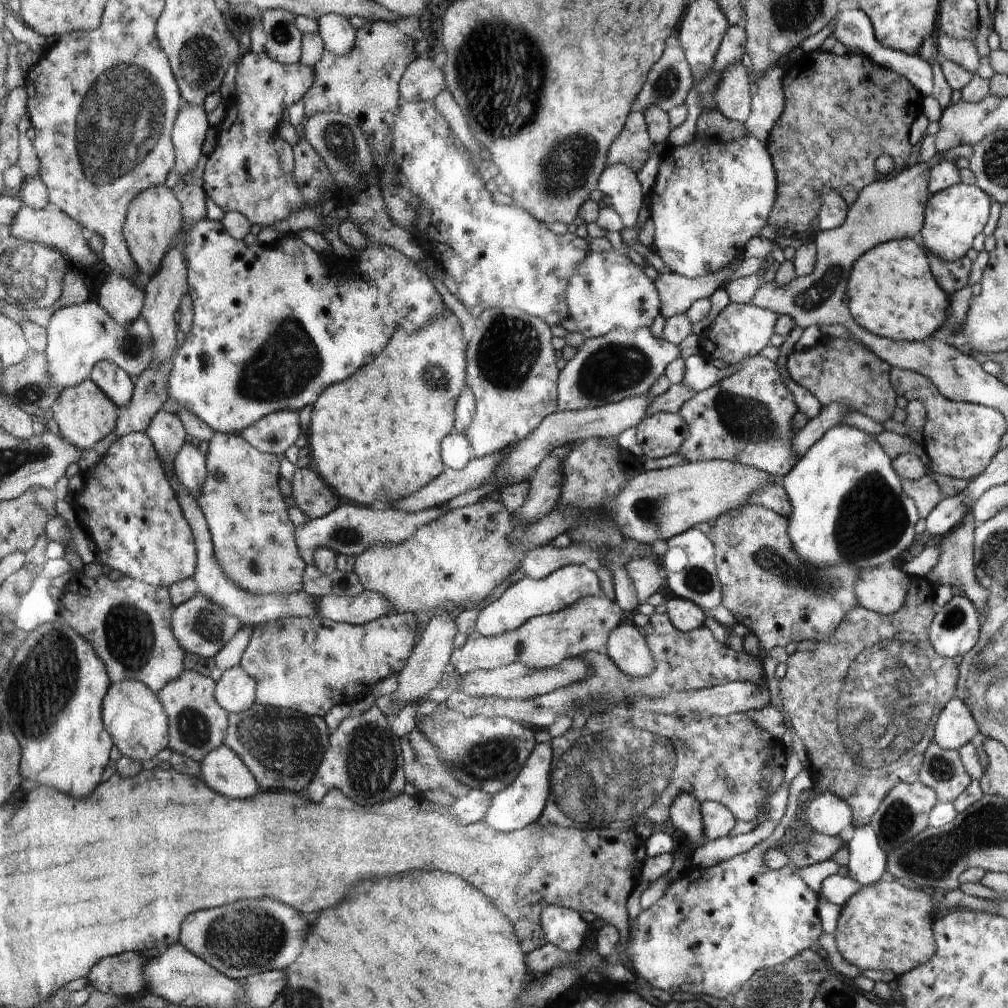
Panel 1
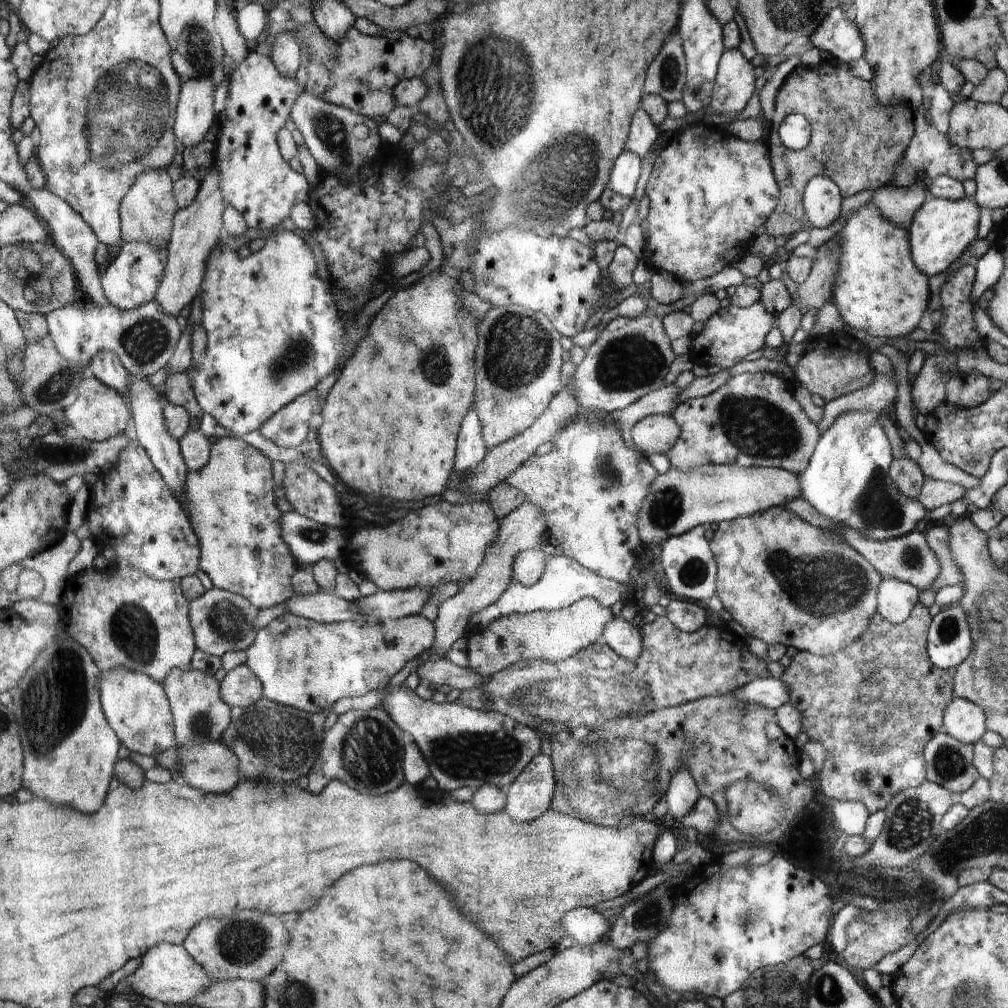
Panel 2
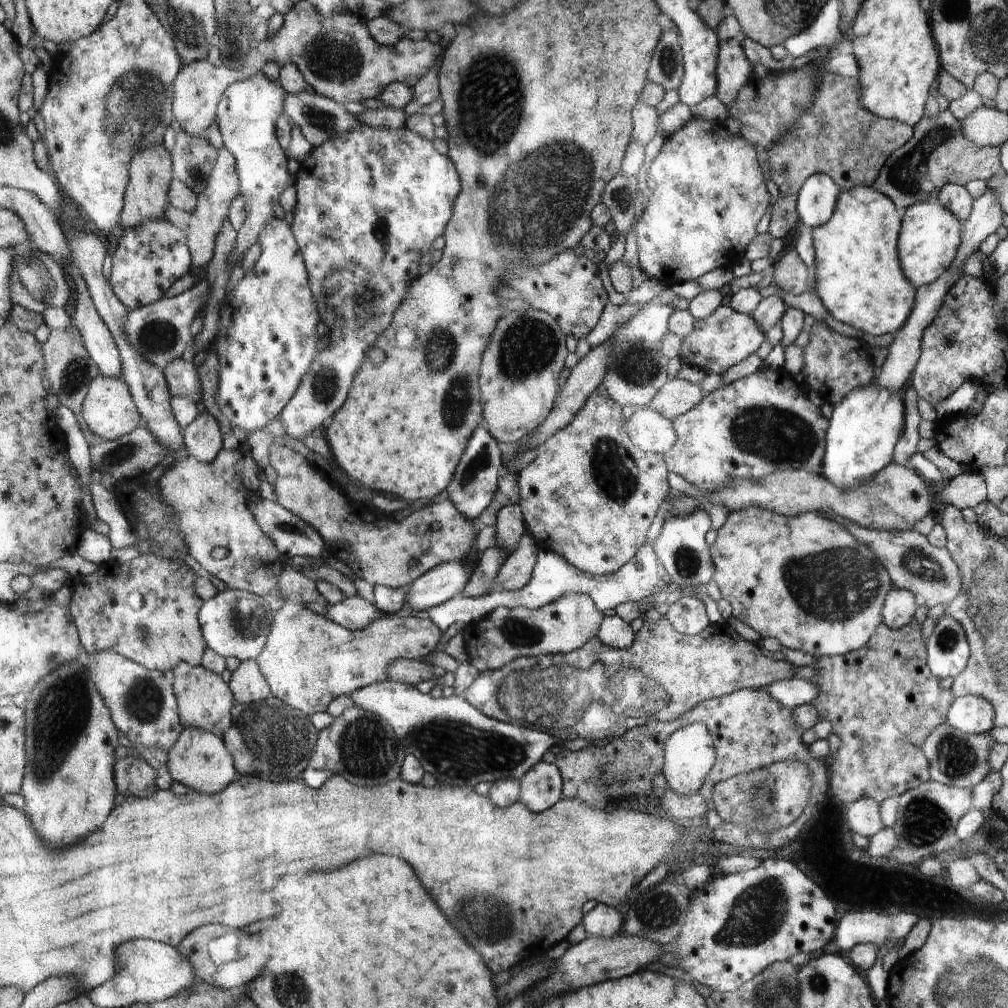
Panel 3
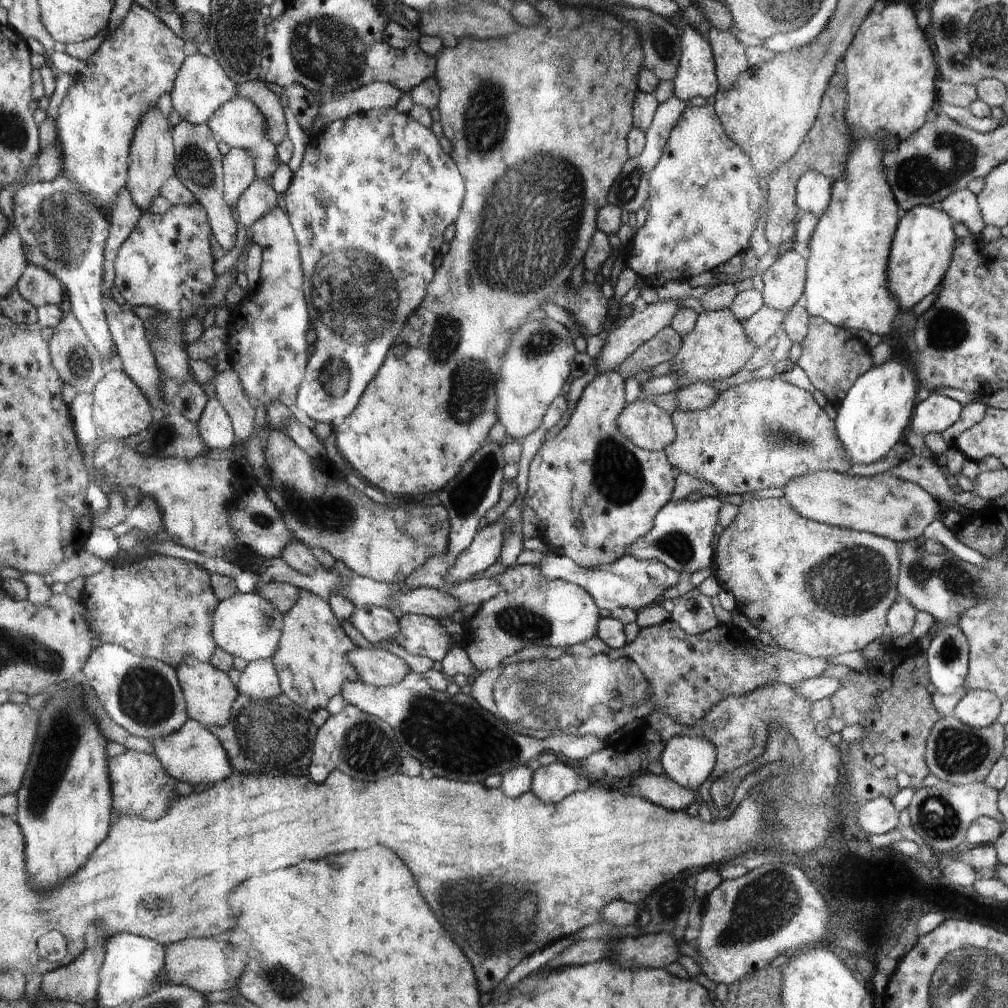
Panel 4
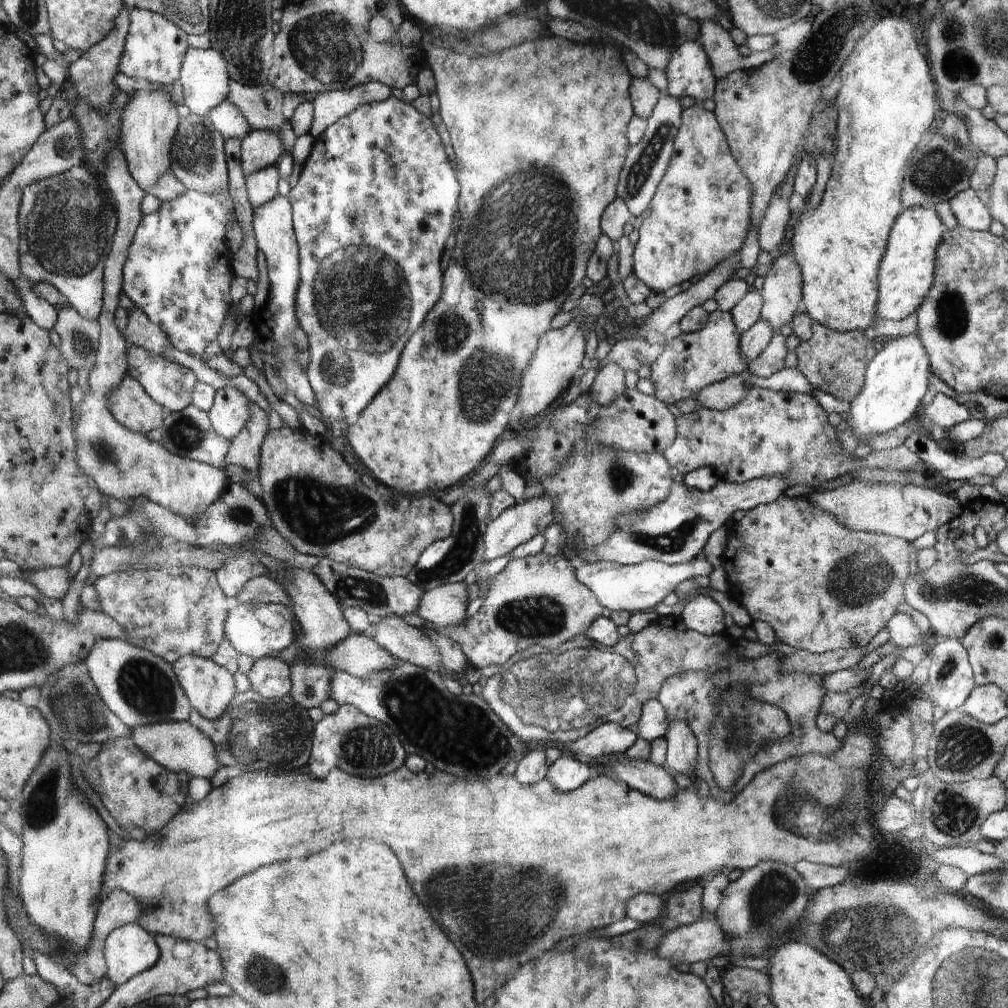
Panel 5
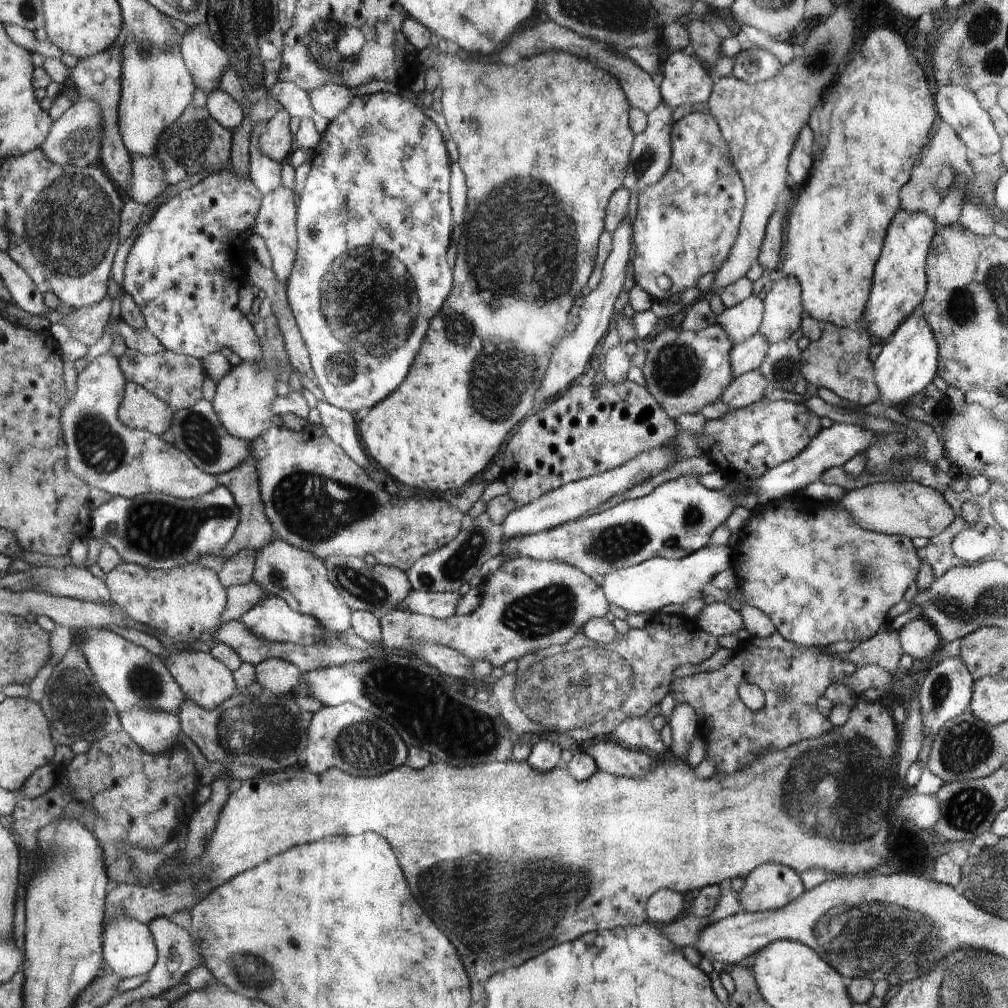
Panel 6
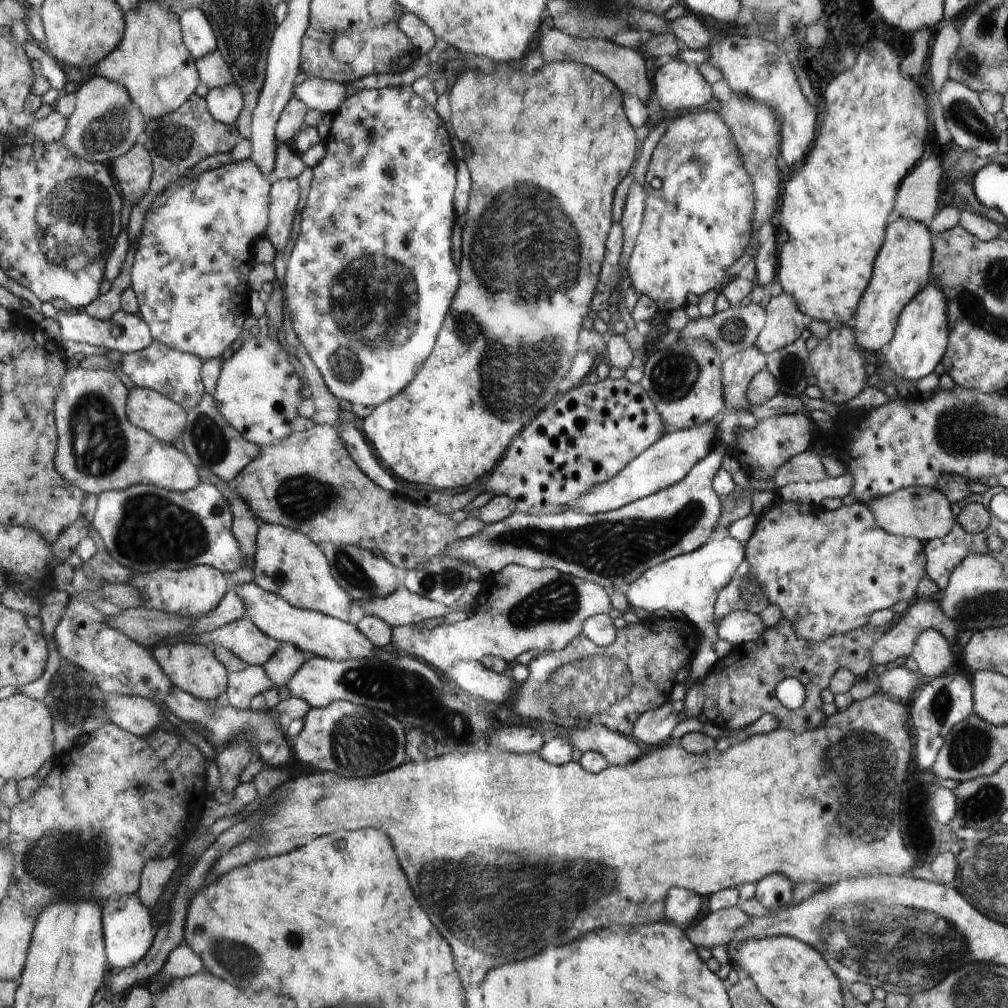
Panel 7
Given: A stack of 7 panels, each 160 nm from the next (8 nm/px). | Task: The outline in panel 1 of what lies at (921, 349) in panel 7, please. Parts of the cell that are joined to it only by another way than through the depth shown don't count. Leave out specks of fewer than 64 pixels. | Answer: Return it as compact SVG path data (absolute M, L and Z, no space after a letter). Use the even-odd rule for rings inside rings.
M842 423L828 430L801 456L793 470L783 476L781 485L791 502L791 516L787 519L789 536L797 553L801 560L824 569L844 561L860 570L889 566L892 560L899 560L902 552L910 548L914 526L921 522L917 505L903 491L902 480L875 435L848 424Z

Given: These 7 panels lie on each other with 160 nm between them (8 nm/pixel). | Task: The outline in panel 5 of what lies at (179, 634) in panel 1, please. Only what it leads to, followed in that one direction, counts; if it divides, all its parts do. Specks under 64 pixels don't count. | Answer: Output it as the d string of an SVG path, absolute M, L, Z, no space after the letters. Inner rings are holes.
M238 603L227 617L225 638L232 643L232 646L239 653L251 656L256 660L262 657L278 656L280 651L295 642L296 630L294 612L286 605Z

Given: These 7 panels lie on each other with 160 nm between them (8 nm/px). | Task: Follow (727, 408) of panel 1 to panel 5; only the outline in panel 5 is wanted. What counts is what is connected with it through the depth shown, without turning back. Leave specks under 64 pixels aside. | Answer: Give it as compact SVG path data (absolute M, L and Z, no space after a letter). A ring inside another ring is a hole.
M749 386L748 394L736 406L723 412L700 407L691 413L677 418L677 436L672 446L663 452L672 468L680 474L696 471L702 467L711 468L722 481L745 483L760 477L778 475L784 477L790 485L810 485L820 488L822 483L838 479L843 474L852 474L861 468L872 467L893 471L911 471L923 462L920 457L908 450L903 444L883 451L872 450L868 456L856 457L841 447L840 432L832 428L826 420L826 412L812 398L812 394L795 392L774 392L770 389Z

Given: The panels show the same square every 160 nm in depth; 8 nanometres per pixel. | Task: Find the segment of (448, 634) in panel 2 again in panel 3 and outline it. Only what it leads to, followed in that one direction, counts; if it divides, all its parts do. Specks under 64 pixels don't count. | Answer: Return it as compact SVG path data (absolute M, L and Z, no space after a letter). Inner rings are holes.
M497 544L483 552L462 594L477 597L494 591L494 579L508 554Z

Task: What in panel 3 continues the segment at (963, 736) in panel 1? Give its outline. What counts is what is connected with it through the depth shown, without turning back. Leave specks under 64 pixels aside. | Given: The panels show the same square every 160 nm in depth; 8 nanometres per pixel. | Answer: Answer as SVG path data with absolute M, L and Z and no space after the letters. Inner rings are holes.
M966 695L955 698L947 712L947 723L966 734L989 733L995 710L985 698Z

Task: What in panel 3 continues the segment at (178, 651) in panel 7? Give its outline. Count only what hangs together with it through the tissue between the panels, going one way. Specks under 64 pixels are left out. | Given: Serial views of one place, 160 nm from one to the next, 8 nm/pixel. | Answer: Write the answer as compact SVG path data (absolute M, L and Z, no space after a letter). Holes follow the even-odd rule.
M181 663L173 668L173 674L174 690L183 728L201 728L203 731L214 733L222 738L233 726L232 710L235 696L232 696L229 684L224 682L219 674L202 665Z

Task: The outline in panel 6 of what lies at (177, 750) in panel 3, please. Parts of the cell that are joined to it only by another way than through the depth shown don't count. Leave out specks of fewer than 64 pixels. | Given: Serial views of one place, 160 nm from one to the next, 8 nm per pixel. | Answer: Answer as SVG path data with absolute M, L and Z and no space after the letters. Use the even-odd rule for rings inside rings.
M130 707L119 714L124 732L127 732L136 744L146 752L159 753L179 745L177 736L181 731L181 719L178 714L146 707Z

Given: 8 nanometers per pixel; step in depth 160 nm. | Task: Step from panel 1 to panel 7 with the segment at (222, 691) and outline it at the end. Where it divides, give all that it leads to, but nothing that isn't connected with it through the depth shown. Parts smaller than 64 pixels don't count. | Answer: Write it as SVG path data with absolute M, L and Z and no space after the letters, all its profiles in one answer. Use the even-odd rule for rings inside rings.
M280 643L279 649L263 664L265 673L277 688L284 686L304 666L306 656L296 645Z

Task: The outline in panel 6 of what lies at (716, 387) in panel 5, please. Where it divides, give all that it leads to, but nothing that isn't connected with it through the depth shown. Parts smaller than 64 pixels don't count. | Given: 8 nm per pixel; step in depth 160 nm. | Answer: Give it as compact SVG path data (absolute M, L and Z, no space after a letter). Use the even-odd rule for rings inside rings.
M748 371L733 379L721 400L732 409L741 409L760 401L769 392L770 386L760 371Z

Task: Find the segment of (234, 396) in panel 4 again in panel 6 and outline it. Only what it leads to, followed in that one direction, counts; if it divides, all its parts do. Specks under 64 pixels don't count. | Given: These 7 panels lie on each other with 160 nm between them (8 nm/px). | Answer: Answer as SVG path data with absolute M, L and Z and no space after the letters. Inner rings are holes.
M253 441L249 443L251 448L251 455L249 458L242 463L239 467L229 470L225 473L220 473L215 475L215 479L219 485L229 489L233 493L233 499L237 503L239 511L239 523L237 524L237 530L233 536L233 540L230 542L229 546L225 549L222 555L201 555L197 560L197 564L202 564L204 567L209 569L214 569L215 571L220 570L225 559L235 555L237 550L243 549L254 549L258 552L262 547L265 547L266 543L277 538L268 517L263 509L263 502L260 496L258 473L255 469L255 458L253 457Z

